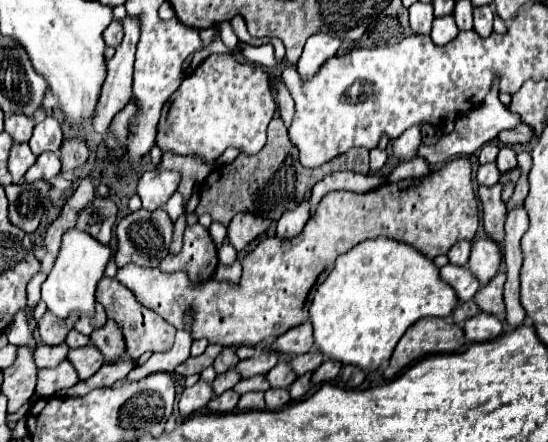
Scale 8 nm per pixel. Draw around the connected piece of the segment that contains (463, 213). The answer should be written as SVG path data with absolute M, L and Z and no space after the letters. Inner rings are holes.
M456 158L420 180L384 184L366 194L330 192L320 202L316 216L308 220L296 238L278 240L274 236L260 240L250 254L244 256L244 274L238 288L228 282L216 282L214 278L206 284L192 286L184 272L164 274L158 268L142 268L136 264L118 268L116 278L136 292L142 304L156 310L178 330L184 326L184 312L192 308L194 340L208 338L210 344L256 346L264 338L276 338L308 320L306 298L318 276L328 264L332 268L336 258L352 250L358 242L386 236L416 248L432 260L446 254L456 242L472 240L476 228L478 202L472 190L470 162Z

